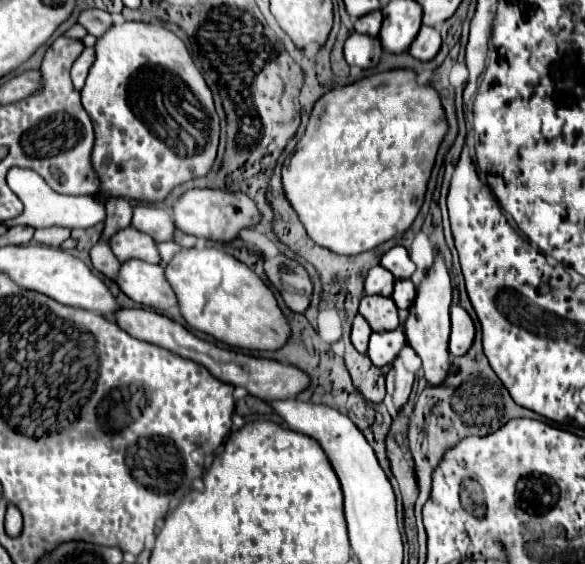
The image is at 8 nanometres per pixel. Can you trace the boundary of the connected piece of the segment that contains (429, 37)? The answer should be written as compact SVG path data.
M421 26L419 34L417 34L417 40L411 44L409 48L409 54L417 60L431 60L435 58L435 54L439 52L439 46L441 46L441 36L435 28L425 28Z

